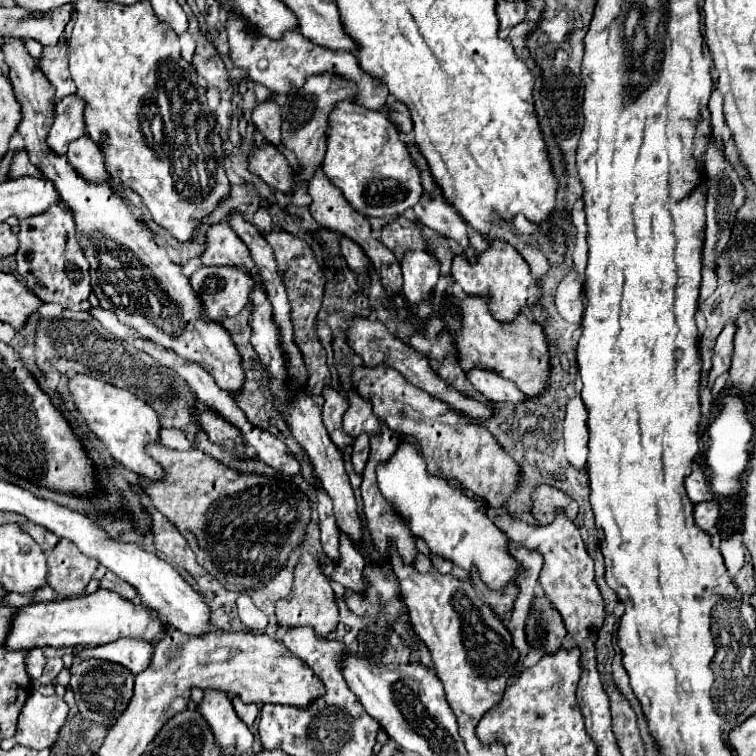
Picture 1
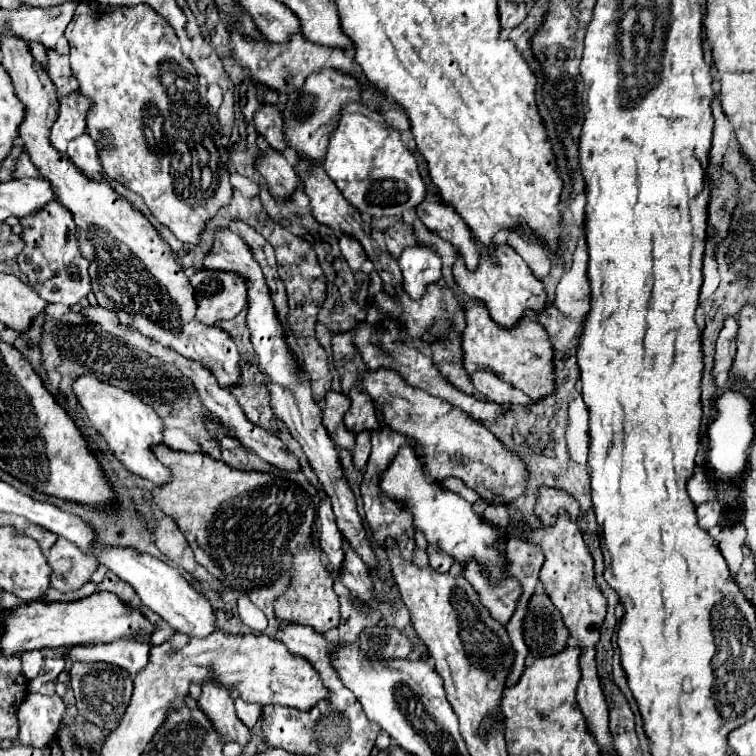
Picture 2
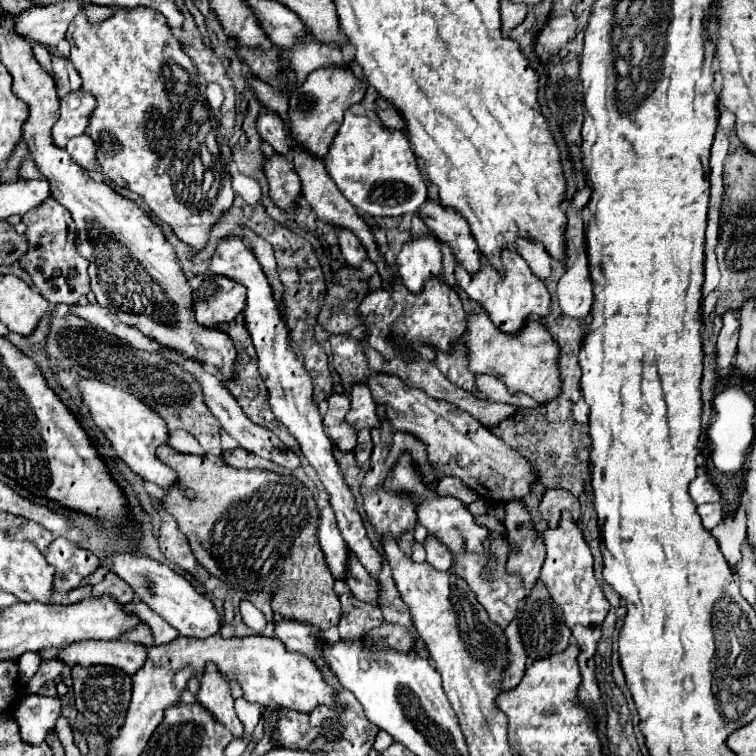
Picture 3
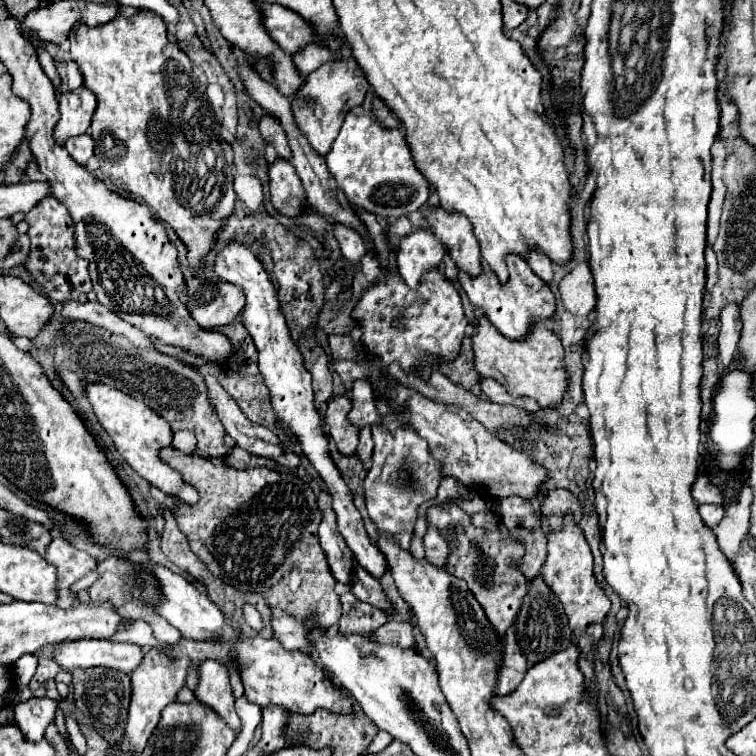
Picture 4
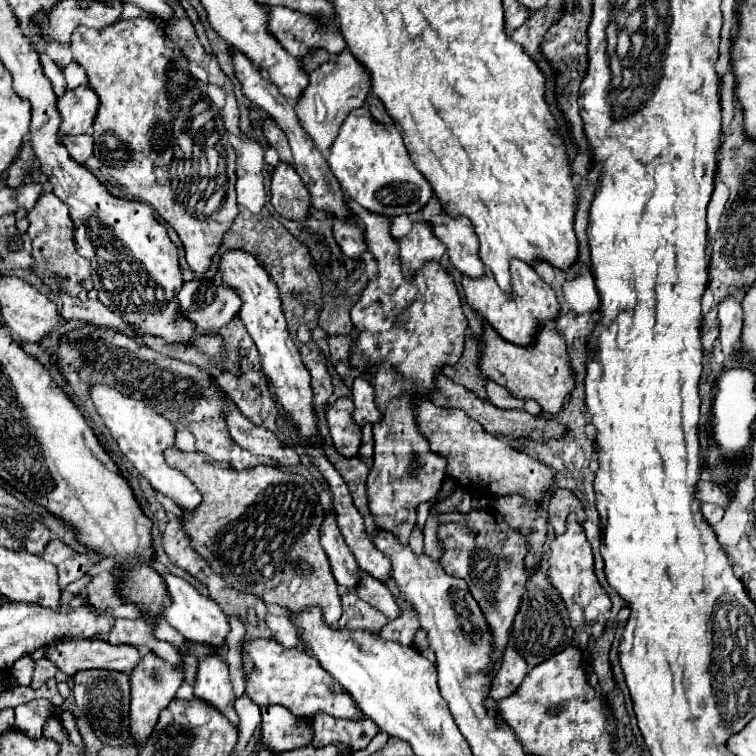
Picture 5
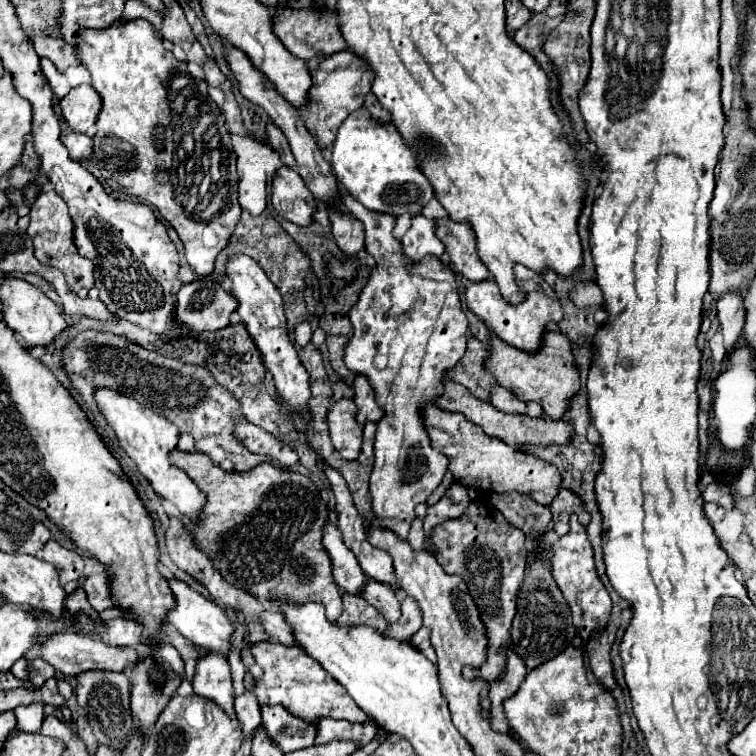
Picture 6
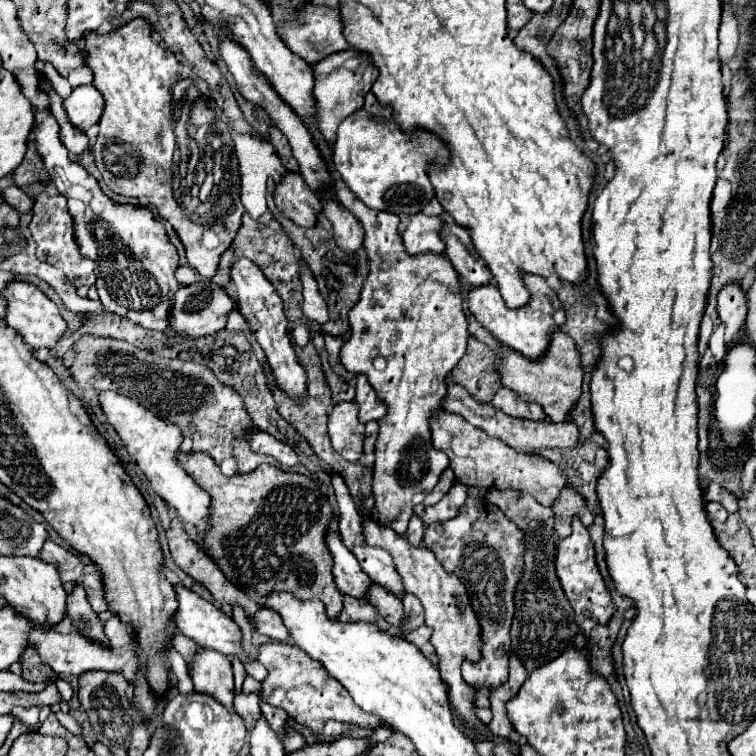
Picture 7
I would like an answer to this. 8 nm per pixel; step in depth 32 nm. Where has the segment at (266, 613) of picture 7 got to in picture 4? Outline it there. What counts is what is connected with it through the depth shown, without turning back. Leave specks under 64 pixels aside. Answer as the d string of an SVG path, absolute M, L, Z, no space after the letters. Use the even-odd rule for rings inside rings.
M282 614L280 618L272 618L272 630L274 630L274 638L278 638L284 648L312 656L312 644L308 644L308 636L304 636L308 628L304 628L300 620Z

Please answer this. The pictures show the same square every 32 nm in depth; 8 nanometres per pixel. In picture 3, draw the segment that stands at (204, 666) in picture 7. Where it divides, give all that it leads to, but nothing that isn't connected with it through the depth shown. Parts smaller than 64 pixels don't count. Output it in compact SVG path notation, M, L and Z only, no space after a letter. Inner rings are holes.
M214 664L206 666L206 674L200 680L200 692L196 700L212 714L212 718L232 732L232 738L242 738L244 728L234 710L234 698L230 696L230 686L216 672Z

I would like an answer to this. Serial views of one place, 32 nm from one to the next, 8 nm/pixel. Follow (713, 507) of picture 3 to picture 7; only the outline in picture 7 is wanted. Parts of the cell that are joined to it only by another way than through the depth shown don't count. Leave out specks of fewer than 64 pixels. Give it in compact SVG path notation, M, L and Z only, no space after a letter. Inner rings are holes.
M708 502L706 504L706 512L708 512L710 520L726 520L726 516L728 516L728 512L716 502Z

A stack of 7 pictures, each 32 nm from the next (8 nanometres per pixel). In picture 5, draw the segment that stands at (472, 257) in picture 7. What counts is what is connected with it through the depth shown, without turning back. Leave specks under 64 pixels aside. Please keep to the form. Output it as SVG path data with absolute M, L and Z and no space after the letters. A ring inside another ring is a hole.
M446 212L434 214L428 220L432 224L434 234L446 244L446 252L450 256L450 262L466 276L480 278L486 268L478 256L478 240L472 232L472 224L464 220L462 216L452 218Z

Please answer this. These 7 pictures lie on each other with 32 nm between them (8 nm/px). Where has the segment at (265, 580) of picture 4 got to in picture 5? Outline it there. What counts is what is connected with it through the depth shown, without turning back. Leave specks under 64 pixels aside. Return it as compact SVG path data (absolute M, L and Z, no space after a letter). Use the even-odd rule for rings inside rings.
M168 448L168 450L164 452L164 458L168 460L168 464L172 464L172 468L188 474L188 480L192 480L194 486L200 490L202 502L200 502L198 508L192 510L192 514L182 512L182 528L184 528L184 532L190 536L192 548L210 564L210 568L212 568L220 578L224 578L224 582L226 582L228 586L232 586L232 588L236 588L236 590L242 590L242 592L246 590L246 592L256 594L256 596L258 596L258 592L264 590L262 598L264 598L266 604L278 604L278 606L286 608L288 612L302 612L302 610L308 608L308 606L320 606L322 616L324 616L324 622L326 622L328 626L332 626L332 624L336 624L336 622L340 620L340 616L342 616L342 606L340 606L340 596L338 596L338 592L336 592L336 580L334 580L334 576L332 576L332 572L330 572L330 564L328 564L328 558L326 558L326 554L324 554L324 550L322 550L322 546L320 546L320 534L318 534L320 524L322 524L322 520L324 520L324 510L322 510L322 506L318 504L318 494L316 494L314 486L312 486L304 476L294 474L294 472L290 472L290 470L272 468L272 466L254 466L254 468L248 468L248 470L240 470L240 472L238 472L238 470L234 470L234 468L224 468L224 466L218 464L218 462L212 462L212 460L202 458L200 452L186 454L186 452L180 452L180 450L176 450L176 448Z

